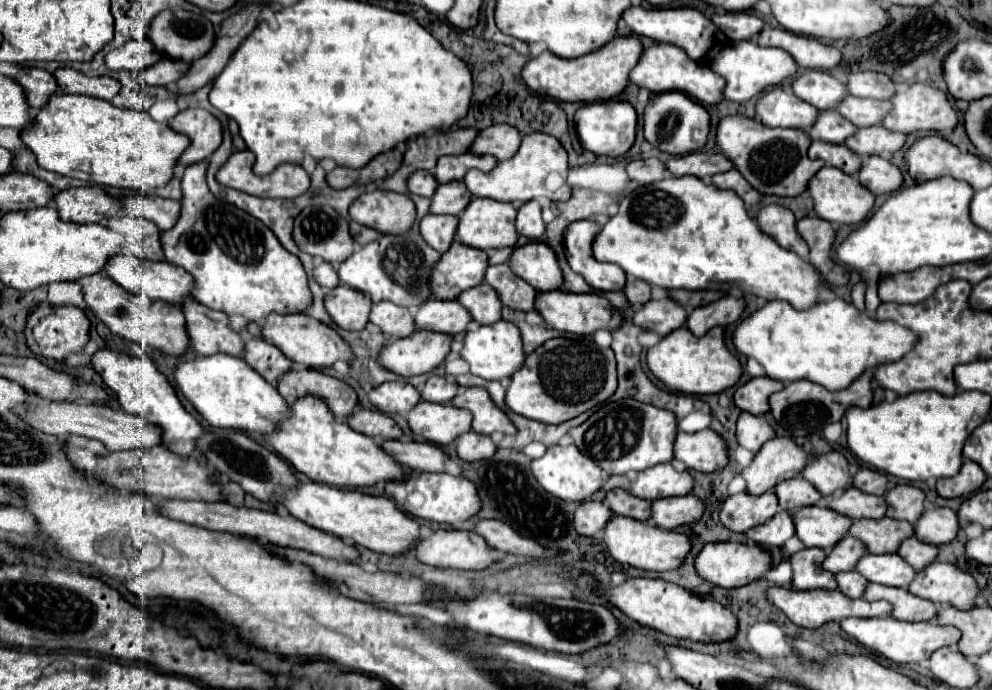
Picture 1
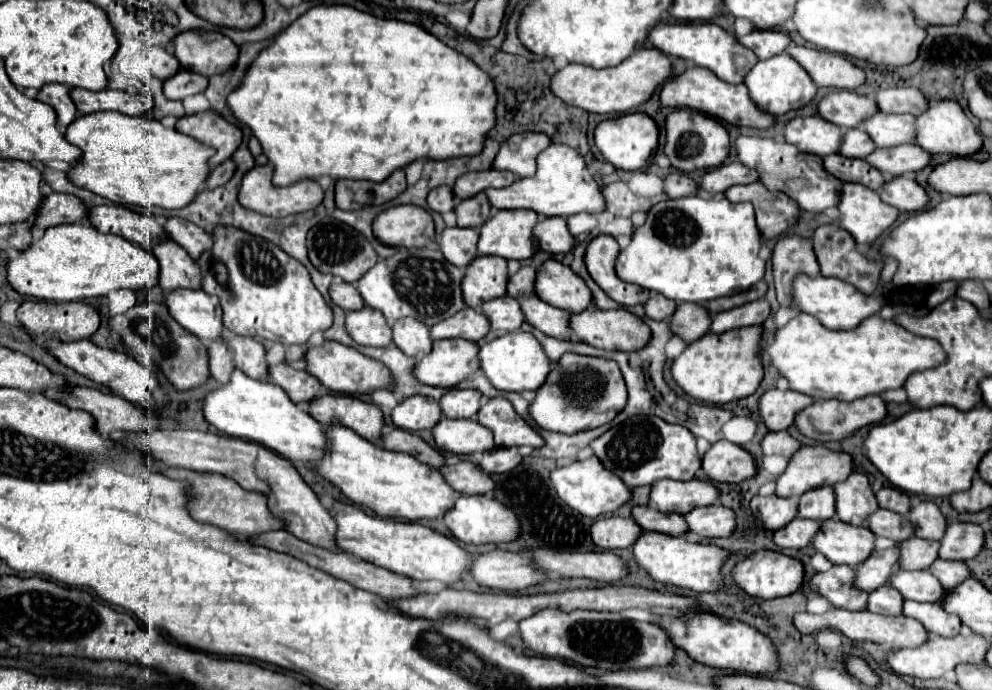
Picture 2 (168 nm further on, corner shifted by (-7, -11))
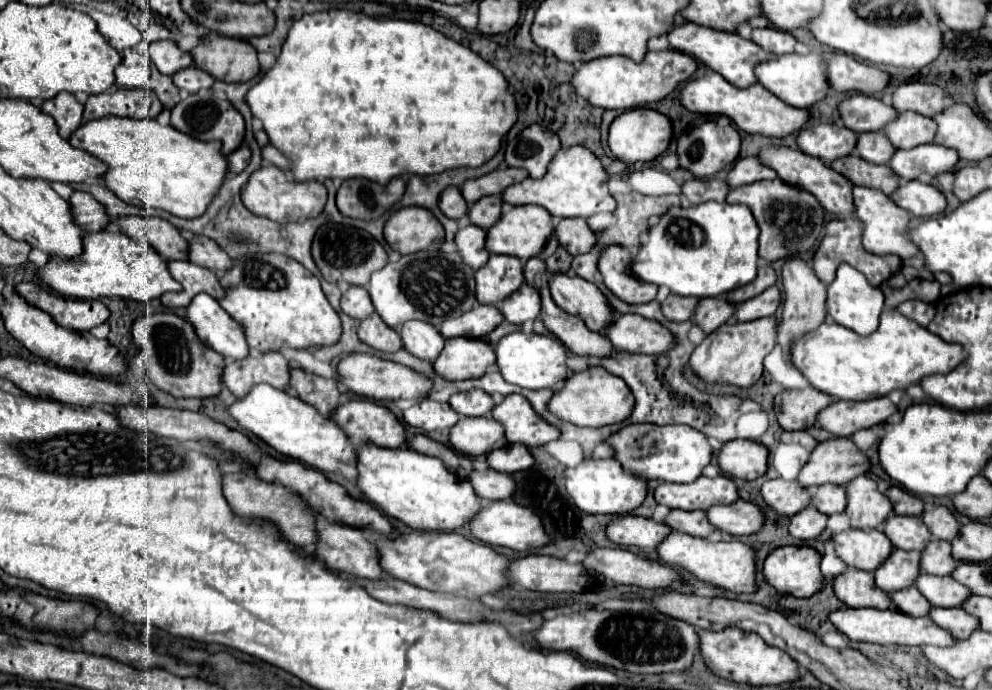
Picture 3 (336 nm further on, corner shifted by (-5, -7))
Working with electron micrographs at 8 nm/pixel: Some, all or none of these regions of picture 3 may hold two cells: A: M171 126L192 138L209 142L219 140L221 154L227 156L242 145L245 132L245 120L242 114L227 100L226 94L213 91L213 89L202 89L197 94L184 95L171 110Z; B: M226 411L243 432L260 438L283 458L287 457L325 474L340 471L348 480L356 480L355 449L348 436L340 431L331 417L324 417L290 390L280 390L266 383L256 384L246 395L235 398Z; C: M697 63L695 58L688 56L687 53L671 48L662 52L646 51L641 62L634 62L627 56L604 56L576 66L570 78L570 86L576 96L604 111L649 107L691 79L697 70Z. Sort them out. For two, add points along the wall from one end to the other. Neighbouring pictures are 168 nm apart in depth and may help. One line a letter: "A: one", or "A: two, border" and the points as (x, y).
A: one
B: one
C: one

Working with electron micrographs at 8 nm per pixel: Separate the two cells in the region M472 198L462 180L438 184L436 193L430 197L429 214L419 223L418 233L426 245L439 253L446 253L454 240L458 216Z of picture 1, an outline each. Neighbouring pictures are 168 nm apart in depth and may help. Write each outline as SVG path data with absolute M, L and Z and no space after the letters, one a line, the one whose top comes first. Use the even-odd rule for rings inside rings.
M462 180L438 184L436 193L430 197L429 212L431 214L459 216L462 210L465 210L465 206L472 201L472 198Z
M431 214L425 215L419 223L419 231L426 245L439 253L446 253L454 240L458 216Z

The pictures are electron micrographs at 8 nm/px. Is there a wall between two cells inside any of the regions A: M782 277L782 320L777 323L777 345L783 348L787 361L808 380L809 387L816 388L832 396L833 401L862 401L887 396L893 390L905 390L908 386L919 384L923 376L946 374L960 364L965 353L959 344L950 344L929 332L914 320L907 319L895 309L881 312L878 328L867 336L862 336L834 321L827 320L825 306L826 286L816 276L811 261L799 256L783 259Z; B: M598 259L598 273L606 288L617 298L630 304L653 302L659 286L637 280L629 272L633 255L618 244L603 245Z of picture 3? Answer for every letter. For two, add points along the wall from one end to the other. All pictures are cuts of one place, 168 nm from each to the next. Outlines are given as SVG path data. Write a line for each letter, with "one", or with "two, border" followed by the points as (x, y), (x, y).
A: two, border (826, 320), (797, 336), (790, 343), (788, 354), (790, 360)
B: one

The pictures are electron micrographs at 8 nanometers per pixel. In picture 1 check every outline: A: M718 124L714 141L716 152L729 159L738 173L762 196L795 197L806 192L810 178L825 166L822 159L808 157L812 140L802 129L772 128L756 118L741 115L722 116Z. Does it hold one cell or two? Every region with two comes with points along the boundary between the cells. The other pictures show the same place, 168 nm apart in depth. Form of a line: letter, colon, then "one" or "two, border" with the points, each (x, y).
A: one

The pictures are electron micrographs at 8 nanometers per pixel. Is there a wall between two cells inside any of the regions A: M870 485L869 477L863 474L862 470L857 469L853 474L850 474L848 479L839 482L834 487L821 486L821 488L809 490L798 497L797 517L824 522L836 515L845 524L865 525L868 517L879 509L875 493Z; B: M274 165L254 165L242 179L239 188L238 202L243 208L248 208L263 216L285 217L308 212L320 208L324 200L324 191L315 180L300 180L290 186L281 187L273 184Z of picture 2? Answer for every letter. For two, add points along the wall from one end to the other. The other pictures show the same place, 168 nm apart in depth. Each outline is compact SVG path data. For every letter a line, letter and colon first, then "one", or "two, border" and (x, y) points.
A: two, border (834, 487), (835, 501), (835, 514)
B: one

